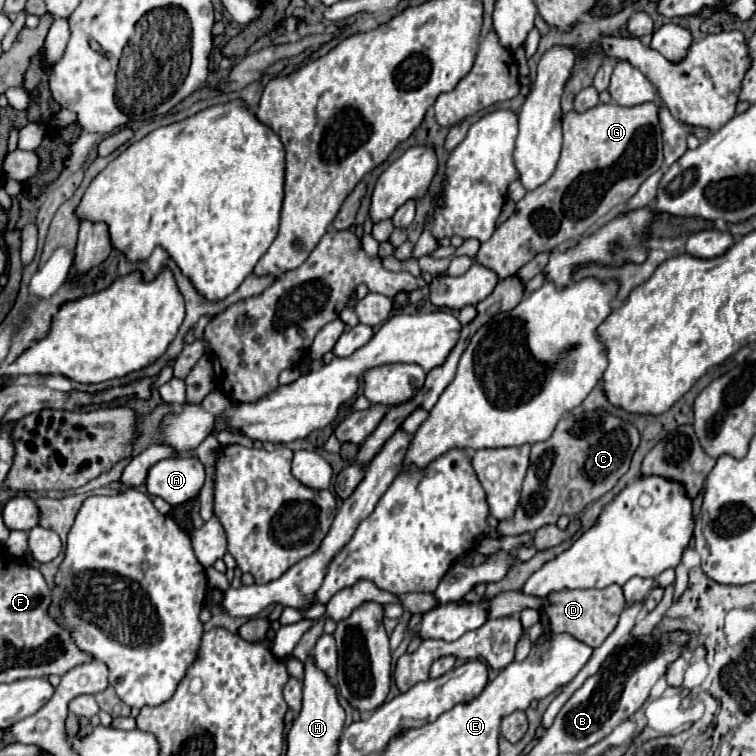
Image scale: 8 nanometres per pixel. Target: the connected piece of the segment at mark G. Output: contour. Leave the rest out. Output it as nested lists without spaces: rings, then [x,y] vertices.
[[[654,102],[638,104],[638,106],[618,106],[618,104],[598,104],[582,114],[568,112],[562,120],[564,128],[564,144],[558,166],[548,182],[538,186],[516,204],[516,212],[502,222],[492,238],[480,246],[476,262],[494,270],[500,280],[514,276],[524,264],[528,264],[540,252],[552,252],[568,240],[582,236],[590,230],[598,220],[602,220],[610,210],[626,204],[640,188],[640,184],[654,174],[664,158],[662,158],[662,128],[658,120],[660,106]]]

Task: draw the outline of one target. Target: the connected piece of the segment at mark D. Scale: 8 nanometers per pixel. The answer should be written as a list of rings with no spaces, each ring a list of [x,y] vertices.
[[[616,584],[606,586],[602,590],[598,588],[590,588],[590,590],[562,590],[562,592],[552,592],[548,596],[548,608],[546,614],[550,618],[550,628],[552,634],[562,634],[568,632],[570,636],[574,636],[576,640],[598,648],[616,628],[618,618],[622,608],[626,606],[624,594],[622,590],[616,590]]]

